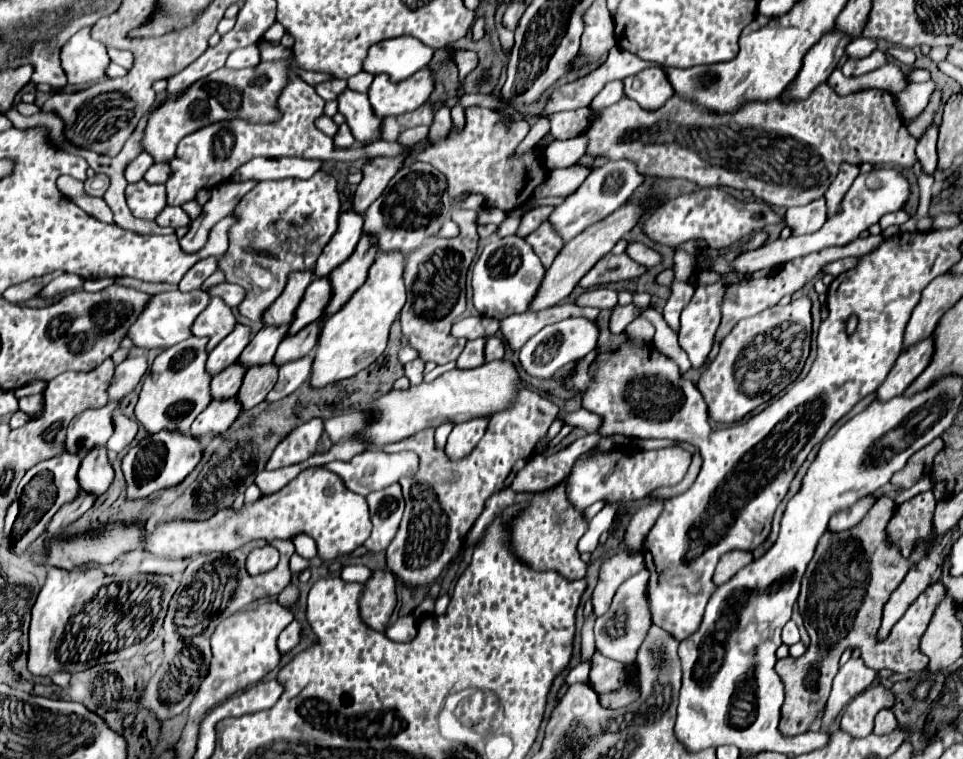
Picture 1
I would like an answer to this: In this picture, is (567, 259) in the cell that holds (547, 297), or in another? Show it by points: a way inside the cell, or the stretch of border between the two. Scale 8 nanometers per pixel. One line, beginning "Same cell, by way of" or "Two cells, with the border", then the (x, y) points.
Same cell, by way of (556, 278)

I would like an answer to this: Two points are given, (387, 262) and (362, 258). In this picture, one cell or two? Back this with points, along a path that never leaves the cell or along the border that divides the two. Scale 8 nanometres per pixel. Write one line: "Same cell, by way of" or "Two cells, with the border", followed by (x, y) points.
Two cells, with the border (341, 309), (367, 280), (369, 269), (375, 262), (378, 252)

